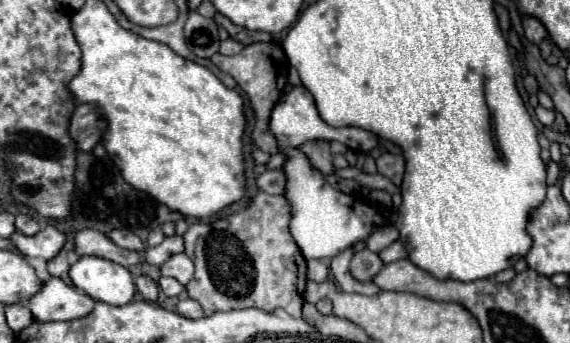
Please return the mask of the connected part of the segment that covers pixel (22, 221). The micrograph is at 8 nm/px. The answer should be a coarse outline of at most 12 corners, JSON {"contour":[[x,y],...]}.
{"contour":[[16,216],[16,230],[24,236],[40,232],[32,216]]}

